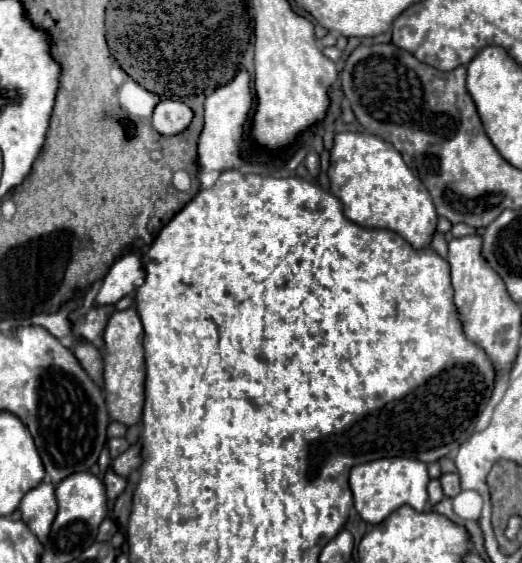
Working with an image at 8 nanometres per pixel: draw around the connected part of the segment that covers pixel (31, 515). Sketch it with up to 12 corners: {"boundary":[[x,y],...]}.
{"boundary":[[42,482],[20,502],[22,522],[48,542],[56,518],[54,486]]}

